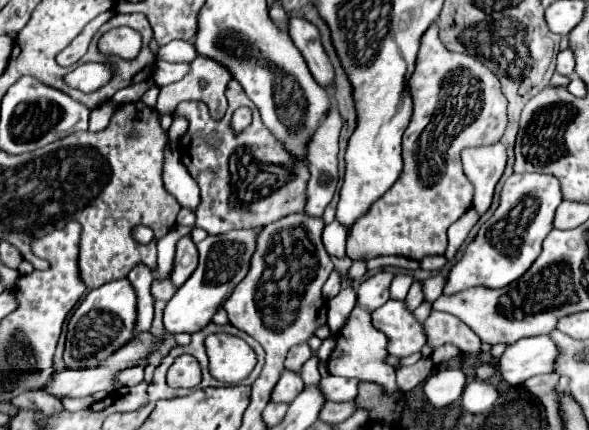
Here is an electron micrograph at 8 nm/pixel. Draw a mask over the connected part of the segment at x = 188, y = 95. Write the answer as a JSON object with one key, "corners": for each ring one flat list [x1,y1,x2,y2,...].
{"corners":[[197,56,197,58,191,62,189,74,187,74,181,82,175,82,175,84,169,84,169,86,163,86,163,88,161,88,155,108,159,110,159,115,163,116,172,114,177,105,182,101,201,101,209,106,209,114,211,114,215,120,221,120,223,114,225,114,225,110,227,110,225,86,227,86,229,80,231,80,231,74,227,72,227,68,223,68,221,64,217,64,217,62,211,60,211,58]]}

